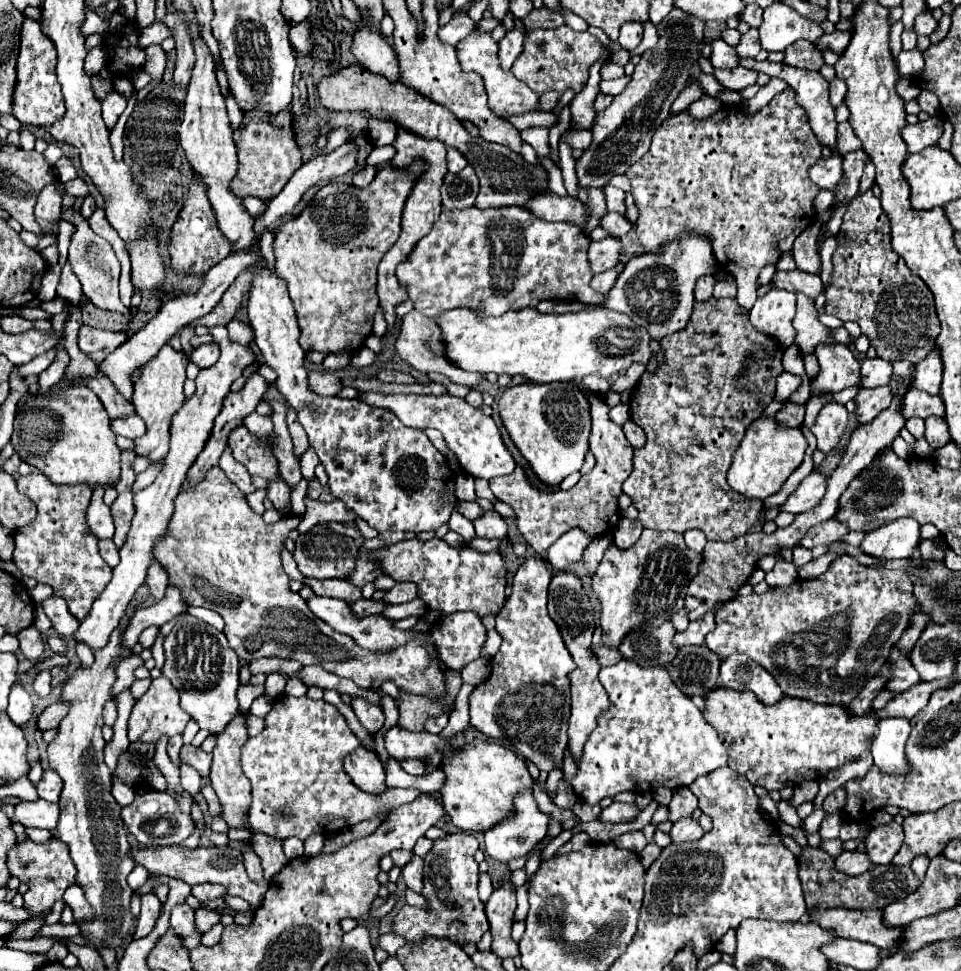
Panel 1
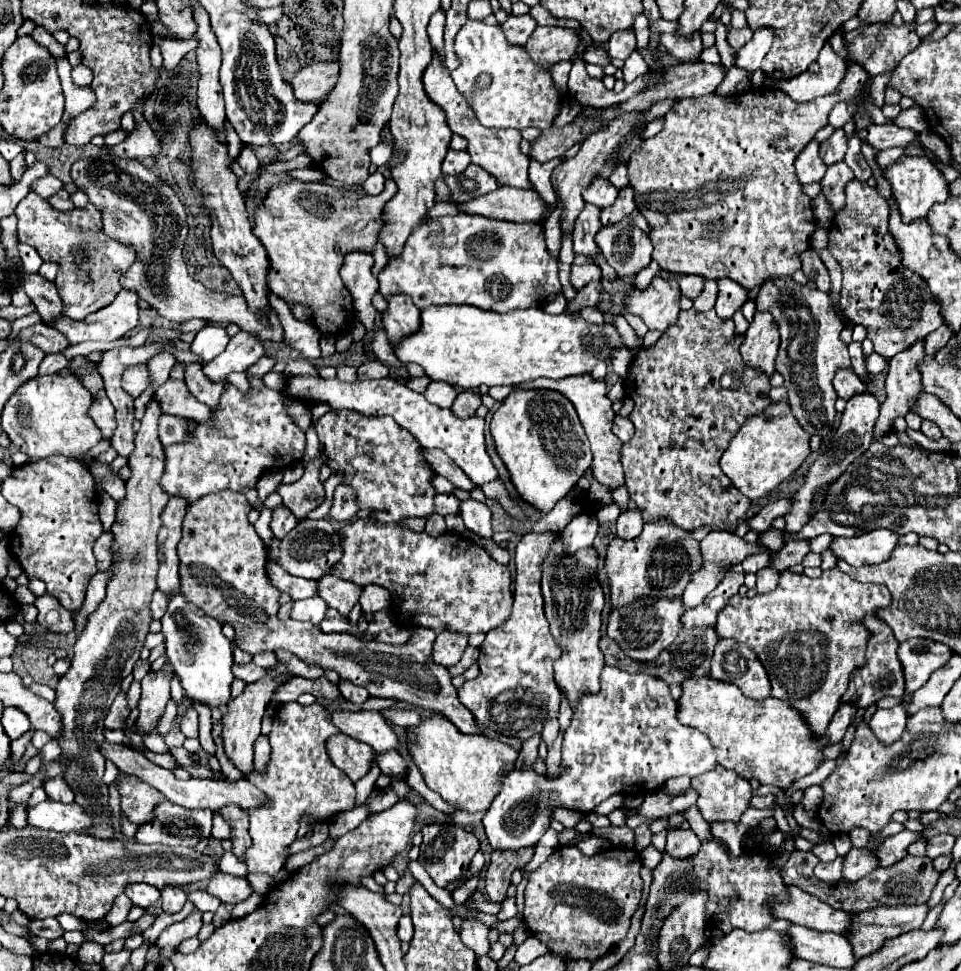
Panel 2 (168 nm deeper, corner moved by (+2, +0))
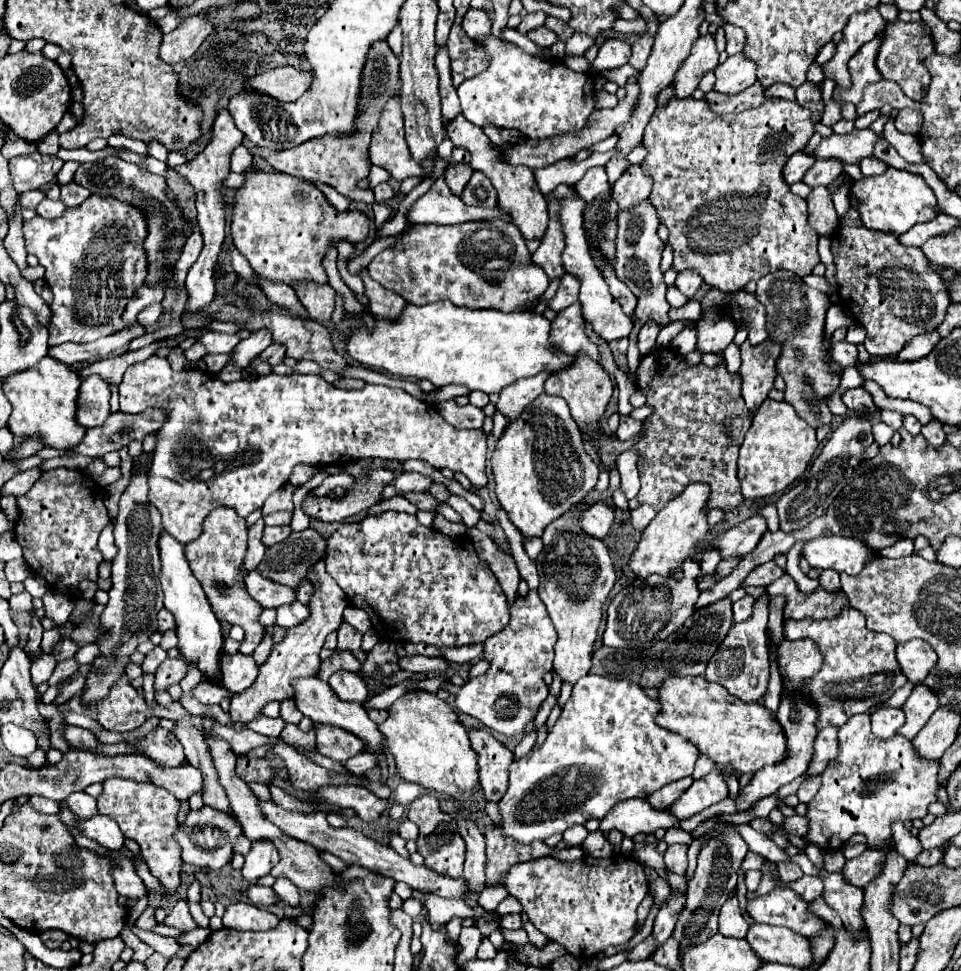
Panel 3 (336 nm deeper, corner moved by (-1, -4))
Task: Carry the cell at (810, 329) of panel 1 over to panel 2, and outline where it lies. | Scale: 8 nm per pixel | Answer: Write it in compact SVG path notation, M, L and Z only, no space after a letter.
M790 276L766 280L760 294L756 296L756 306L758 310L772 312L778 320L782 342L776 370L786 378L784 386L788 390L792 414L798 418L800 426L808 434L818 434L826 438L832 432L836 420L836 390L832 386L834 372L838 368L852 368L848 346L840 340L844 324L836 318L826 292L800 286Z

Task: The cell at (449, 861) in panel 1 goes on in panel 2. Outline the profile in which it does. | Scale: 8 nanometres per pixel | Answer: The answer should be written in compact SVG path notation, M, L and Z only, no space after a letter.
M442 824L424 826L422 828L422 834L424 834L424 842L420 844L420 858L418 858L418 862L430 874L430 878L434 880L434 884L444 888L450 882L462 880L464 874L468 874L468 870L470 870L472 856L480 848L478 838L472 832L464 830L464 828L458 828L458 826L442 826Z

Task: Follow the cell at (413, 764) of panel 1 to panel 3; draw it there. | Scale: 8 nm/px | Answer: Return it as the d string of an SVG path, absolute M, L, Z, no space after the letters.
M361 752L361 754L353 756L351 760L347 760L343 766L345 766L347 772L363 776L365 772L369 772L369 770L373 770L377 766L377 756L369 754L369 752Z

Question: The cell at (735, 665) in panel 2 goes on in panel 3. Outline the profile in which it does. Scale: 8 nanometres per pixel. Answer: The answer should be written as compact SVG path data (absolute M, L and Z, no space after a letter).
M763 596L761 600L755 602L751 618L733 624L723 644L711 656L705 670L705 678L709 682L721 684L723 688L727 688L729 694L737 696L743 702L759 702L767 692L767 684L769 684L769 652L767 652L767 634L765 634L767 618L769 618L767 596Z

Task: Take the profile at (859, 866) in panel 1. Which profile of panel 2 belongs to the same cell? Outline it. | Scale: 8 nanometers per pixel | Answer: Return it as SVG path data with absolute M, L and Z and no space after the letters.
M838 856L834 862L830 864L824 864L820 862L816 868L814 868L814 876L818 876L820 880L824 882L838 882L842 878L842 868L844 868L844 858Z

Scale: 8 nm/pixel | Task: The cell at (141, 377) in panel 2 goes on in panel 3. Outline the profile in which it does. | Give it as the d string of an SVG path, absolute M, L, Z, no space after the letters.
M151 356L149 360L125 370L119 384L119 406L125 414L139 414L145 408L161 408L167 412L167 420L155 434L157 444L147 472L149 502L161 512L163 530L175 536L181 544L197 540L203 532L205 518L219 506L233 508L241 518L259 510L275 490L287 484L293 466L301 462L321 468L329 464L349 464L351 458L425 460L437 470L449 468L465 474L473 486L487 486L487 438L483 430L453 428L433 406L409 396L401 388L365 384L361 390L339 390L321 376L297 372L289 376L277 376L271 372L253 380L241 378L225 384L219 376L209 376L199 368L175 372L167 358Z

